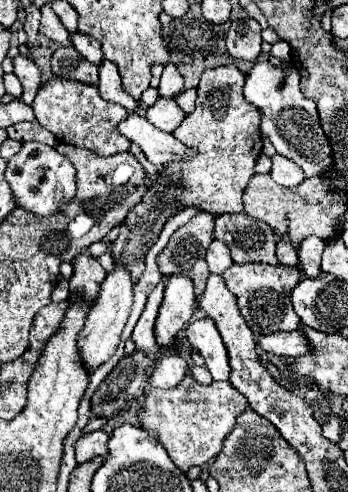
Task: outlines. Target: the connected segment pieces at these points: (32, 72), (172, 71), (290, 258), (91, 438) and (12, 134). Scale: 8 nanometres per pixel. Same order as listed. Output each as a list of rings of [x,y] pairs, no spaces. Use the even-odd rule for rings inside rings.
[[[16,56],[14,58],[14,74],[18,76],[22,85],[21,100],[28,105],[31,105],[38,88],[40,88],[40,68],[34,64],[32,58],[26,56]]]
[[[168,62],[164,66],[164,74],[160,78],[160,86],[158,86],[158,94],[164,98],[174,98],[178,92],[182,92],[184,88],[184,76],[180,74],[180,70],[176,68],[176,64]]]
[[[280,236],[276,254],[278,254],[280,264],[284,264],[284,266],[298,266],[298,248],[288,244],[288,236]]]
[[[104,430],[84,434],[76,444],[78,464],[84,464],[96,456],[106,456],[106,454],[108,454],[108,434]]]
[[[36,120],[34,122],[18,122],[14,126],[8,128],[8,138],[18,140],[18,142],[28,142],[28,140],[36,140],[42,144],[48,144],[52,148],[56,148],[58,140],[52,136],[52,132],[48,132],[46,128],[42,128]]]

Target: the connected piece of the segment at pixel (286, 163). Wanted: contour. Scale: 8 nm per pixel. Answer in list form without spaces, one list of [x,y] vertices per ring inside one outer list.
[[[280,154],[272,156],[272,172],[270,172],[270,176],[282,186],[298,186],[304,180],[302,170],[294,162],[290,162],[288,158],[284,158]]]

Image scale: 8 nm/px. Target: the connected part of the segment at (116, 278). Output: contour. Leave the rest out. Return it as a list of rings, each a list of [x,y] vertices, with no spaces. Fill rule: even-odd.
[[[116,264],[116,270],[110,272],[106,280],[102,282],[100,298],[90,308],[90,314],[86,316],[86,324],[78,334],[78,350],[88,374],[92,374],[116,352],[122,328],[130,316],[130,308],[132,308],[132,280],[130,280],[130,274],[120,264]]]

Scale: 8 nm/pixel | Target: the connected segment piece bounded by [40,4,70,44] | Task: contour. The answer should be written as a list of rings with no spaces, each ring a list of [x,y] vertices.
[[[44,4],[42,8],[42,20],[40,20],[40,34],[44,34],[46,38],[54,40],[54,42],[66,42],[70,32],[64,28],[64,24],[60,22],[60,18],[54,14],[54,10]]]

